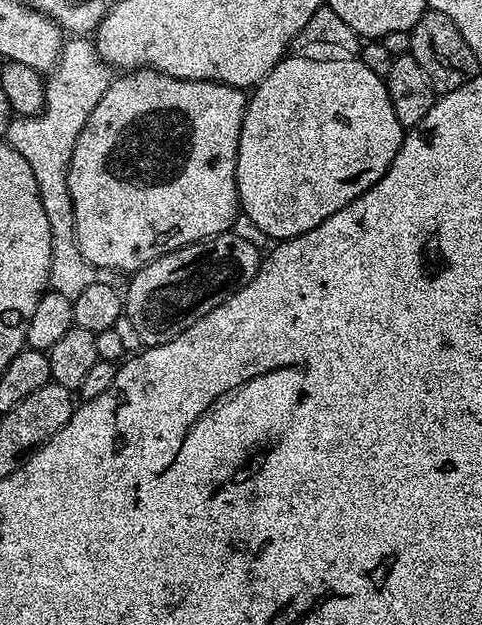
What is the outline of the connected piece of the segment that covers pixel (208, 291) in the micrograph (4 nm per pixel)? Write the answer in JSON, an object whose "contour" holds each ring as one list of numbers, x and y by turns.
{"contour":[[234,231,222,232,220,236,211,236,197,244,186,244,184,248,173,250,153,262,149,262,130,277,125,287,125,320,131,323,133,331,139,335,143,346,170,344,193,322,205,318,209,310,213,310,222,300,235,293,235,289,244,288,255,277,261,263,261,251,251,240,243,236,234,236]]}

